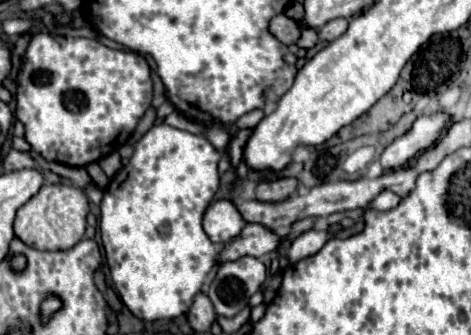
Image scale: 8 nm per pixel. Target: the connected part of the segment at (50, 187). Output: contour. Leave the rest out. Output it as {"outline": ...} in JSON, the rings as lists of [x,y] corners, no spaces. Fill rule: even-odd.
{"outline":[[[44,184],[16,214],[14,234],[36,250],[68,250],[84,238],[88,200],[82,188],[72,184]]]}

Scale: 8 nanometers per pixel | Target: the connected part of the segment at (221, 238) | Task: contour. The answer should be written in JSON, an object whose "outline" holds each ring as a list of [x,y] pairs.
{"outline":[[[230,200],[212,202],[204,214],[204,232],[214,244],[226,244],[236,238],[244,226],[240,212]]]}

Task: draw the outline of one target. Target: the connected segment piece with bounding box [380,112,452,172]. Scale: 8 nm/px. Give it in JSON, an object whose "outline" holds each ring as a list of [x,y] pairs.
{"outline":[[[434,112],[430,116],[418,116],[412,128],[398,136],[380,156],[380,164],[386,172],[406,168],[420,152],[432,148],[440,136],[448,130],[452,118],[446,112]]]}

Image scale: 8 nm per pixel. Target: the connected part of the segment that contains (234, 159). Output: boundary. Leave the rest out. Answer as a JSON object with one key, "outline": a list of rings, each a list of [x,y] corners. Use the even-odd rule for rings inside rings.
{"outline":[[[242,130],[242,132],[238,132],[238,134],[234,136],[234,142],[232,142],[232,146],[230,146],[230,164],[232,164],[232,168],[236,168],[236,166],[240,164],[240,160],[242,160],[242,150],[244,150],[244,144],[246,144],[250,132],[252,132],[252,130]]]}

